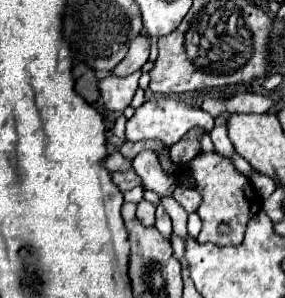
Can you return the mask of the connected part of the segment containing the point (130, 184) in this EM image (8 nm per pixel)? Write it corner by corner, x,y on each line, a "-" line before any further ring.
129,169
129,171
115,171
113,173
113,183
119,187
119,191
125,193
125,191
141,185
141,179
133,169

